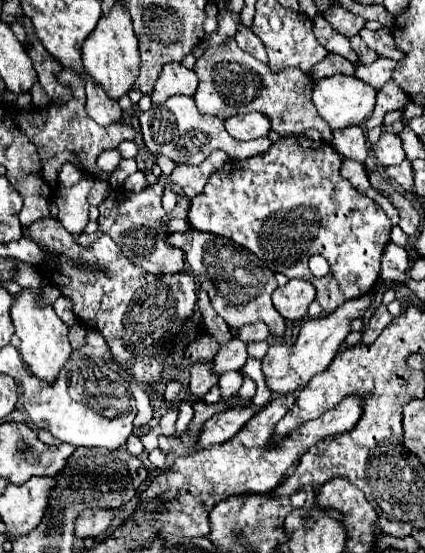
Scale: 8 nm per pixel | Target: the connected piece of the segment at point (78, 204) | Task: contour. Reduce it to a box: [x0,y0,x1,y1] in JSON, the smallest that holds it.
[55,176,95,236]

